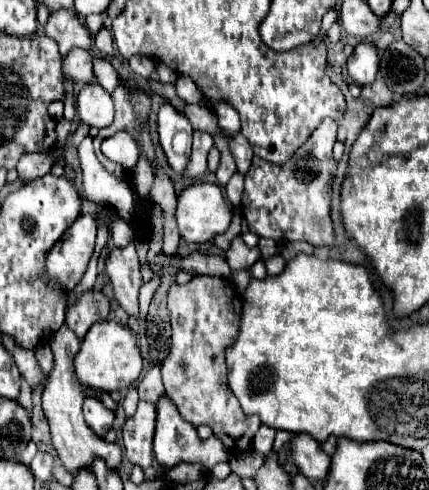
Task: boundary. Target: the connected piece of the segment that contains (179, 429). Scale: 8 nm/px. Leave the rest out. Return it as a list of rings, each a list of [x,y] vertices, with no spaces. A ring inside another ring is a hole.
[[[163,396],[159,398],[157,402],[157,426],[155,426],[155,440],[153,440],[153,452],[155,452],[155,458],[167,466],[167,468],[173,468],[177,466],[179,462],[201,462],[207,470],[211,470],[215,464],[219,462],[227,462],[229,460],[229,452],[227,448],[223,446],[223,442],[212,435],[207,440],[201,440],[199,434],[197,434],[197,428],[193,424],[187,424],[181,416],[179,416],[179,410],[175,408],[173,400]]]

